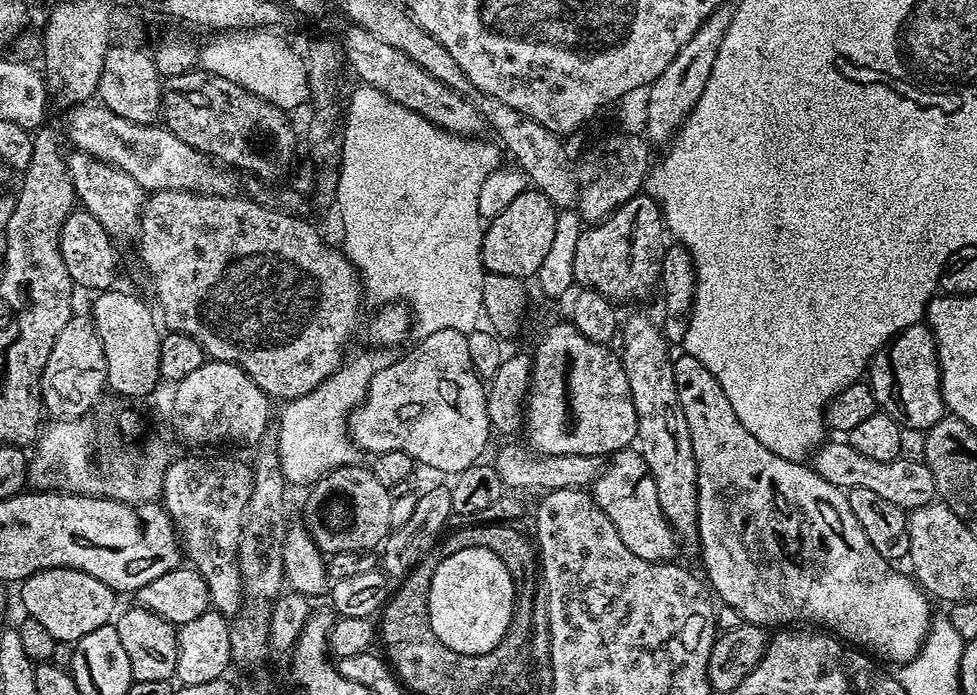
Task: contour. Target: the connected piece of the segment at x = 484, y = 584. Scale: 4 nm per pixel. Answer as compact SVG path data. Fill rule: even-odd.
M467 548L458 550L458 554L450 554L436 567L430 582L428 606L430 626L442 643L458 654L481 656L494 650L508 632L512 614L516 611L516 587L510 578L510 570L506 570L498 554L488 548Z

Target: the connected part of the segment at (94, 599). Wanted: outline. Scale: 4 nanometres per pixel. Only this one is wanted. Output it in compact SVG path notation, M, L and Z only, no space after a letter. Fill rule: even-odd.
M47 568L35 572L19 585L20 600L31 619L42 622L57 642L75 642L81 640L90 630L109 623L117 611L117 593L108 588L98 578L73 568Z

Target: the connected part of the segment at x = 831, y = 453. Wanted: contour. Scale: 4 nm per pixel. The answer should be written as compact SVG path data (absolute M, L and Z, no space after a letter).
M829 439L816 449L814 471L822 478L826 478L826 482L830 482L834 487L845 490L850 488L871 490L908 512L935 501L937 495L934 476L928 464L921 459L910 460L907 456L901 456L890 462L875 461L874 458L867 458L866 454L854 450L854 446L850 446L843 439L832 439L836 440Z

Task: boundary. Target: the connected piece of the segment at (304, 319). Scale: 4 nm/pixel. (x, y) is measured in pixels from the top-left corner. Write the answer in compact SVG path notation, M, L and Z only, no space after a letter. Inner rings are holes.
M166 190L165 192L153 192L144 201L144 212L140 216L140 230L138 233L138 241L140 240L140 264L144 267L144 272L148 275L148 280L152 283L152 292L156 295L156 300L160 303L158 307L159 315L162 317L162 324L167 331L181 332L190 338L194 338L194 342L198 342L198 346L202 346L205 357L212 360L221 360L226 363L234 363L240 367L250 379L260 387L265 395L273 401L280 400L279 402L289 402L302 398L306 394L310 394L322 382L326 382L326 378L330 378L333 374L340 369L341 364L346 359L346 351L344 347L348 344L348 339L352 336L352 331L356 328L356 323L360 320L360 296L362 297L362 281L359 272L356 271L347 256L339 247L331 248L326 241L320 237L320 232L314 225L310 224L307 219L300 219L296 216L289 216L284 212L276 212L274 209L267 209L266 206L256 205L255 202L249 198L245 198L240 194L233 194L230 196L207 196L201 192L179 192L178 190Z

